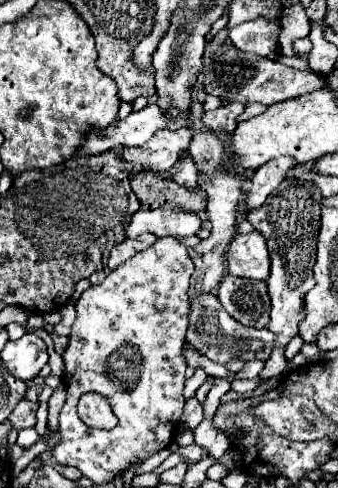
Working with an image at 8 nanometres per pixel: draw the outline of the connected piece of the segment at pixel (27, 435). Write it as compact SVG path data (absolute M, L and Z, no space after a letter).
M25 428L25 430L19 430L19 436L17 436L17 444L21 446L21 448L29 448L29 446L33 446L35 442L39 440L39 436L37 436L37 432L35 432L35 428Z

